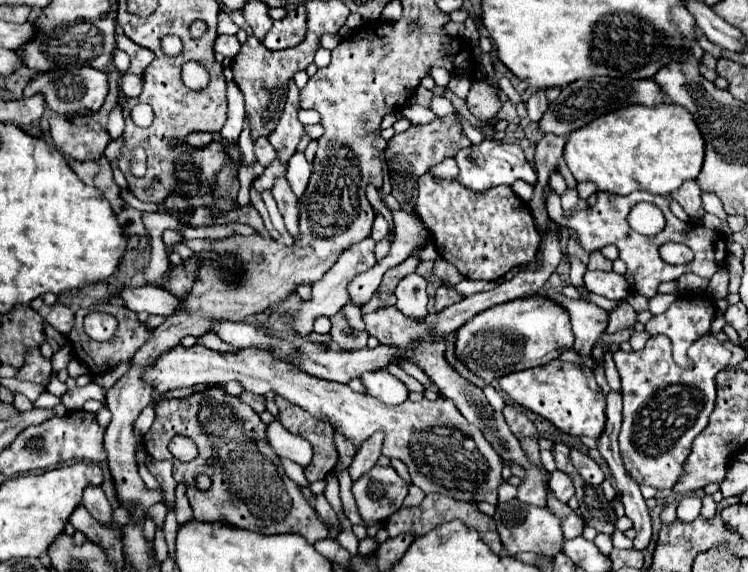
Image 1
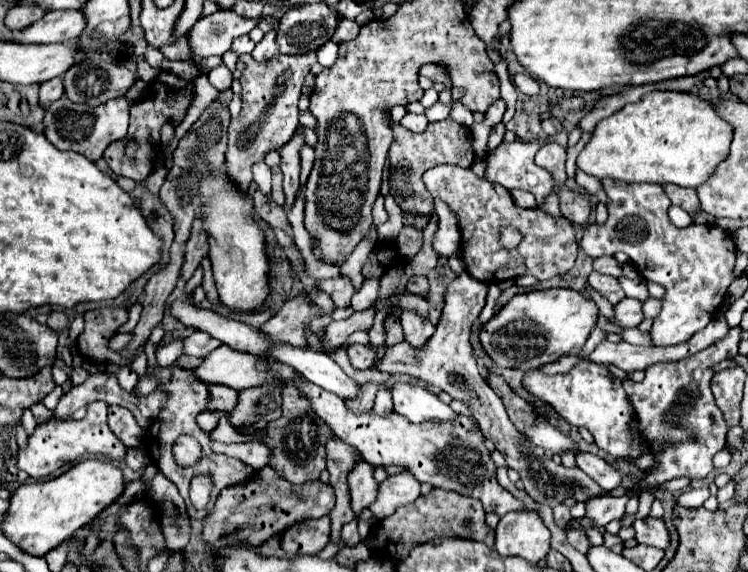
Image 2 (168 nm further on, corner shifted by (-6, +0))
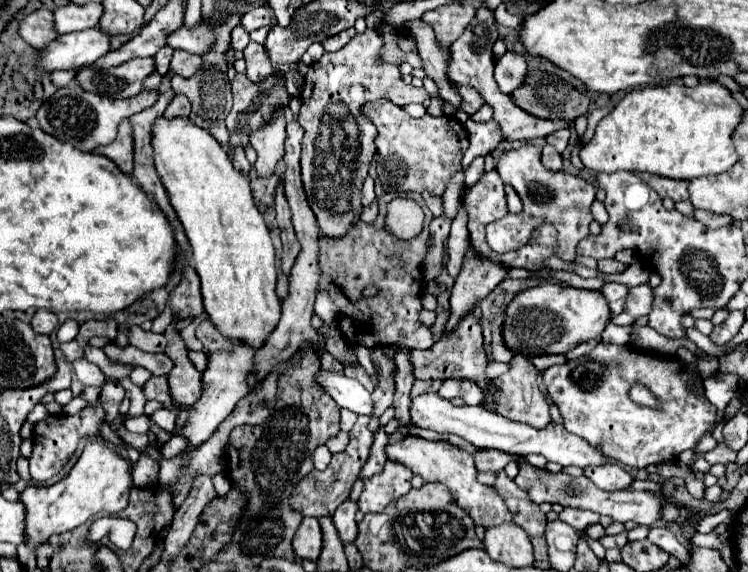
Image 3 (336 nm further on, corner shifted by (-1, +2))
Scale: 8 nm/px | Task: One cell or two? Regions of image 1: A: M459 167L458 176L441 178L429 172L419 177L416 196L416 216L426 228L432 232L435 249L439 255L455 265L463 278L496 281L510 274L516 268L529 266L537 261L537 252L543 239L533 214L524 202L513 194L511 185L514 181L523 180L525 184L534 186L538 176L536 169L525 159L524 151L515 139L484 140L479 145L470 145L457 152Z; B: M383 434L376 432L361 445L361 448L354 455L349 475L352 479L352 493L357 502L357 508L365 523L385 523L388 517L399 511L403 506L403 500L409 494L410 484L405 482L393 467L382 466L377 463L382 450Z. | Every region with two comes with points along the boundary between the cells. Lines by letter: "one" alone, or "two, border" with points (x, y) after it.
A: two, border (458, 176), (457, 178), (465, 186), (476, 192), (501, 184), (509, 186)
B: two, border (377, 464), (363, 476), (352, 482)

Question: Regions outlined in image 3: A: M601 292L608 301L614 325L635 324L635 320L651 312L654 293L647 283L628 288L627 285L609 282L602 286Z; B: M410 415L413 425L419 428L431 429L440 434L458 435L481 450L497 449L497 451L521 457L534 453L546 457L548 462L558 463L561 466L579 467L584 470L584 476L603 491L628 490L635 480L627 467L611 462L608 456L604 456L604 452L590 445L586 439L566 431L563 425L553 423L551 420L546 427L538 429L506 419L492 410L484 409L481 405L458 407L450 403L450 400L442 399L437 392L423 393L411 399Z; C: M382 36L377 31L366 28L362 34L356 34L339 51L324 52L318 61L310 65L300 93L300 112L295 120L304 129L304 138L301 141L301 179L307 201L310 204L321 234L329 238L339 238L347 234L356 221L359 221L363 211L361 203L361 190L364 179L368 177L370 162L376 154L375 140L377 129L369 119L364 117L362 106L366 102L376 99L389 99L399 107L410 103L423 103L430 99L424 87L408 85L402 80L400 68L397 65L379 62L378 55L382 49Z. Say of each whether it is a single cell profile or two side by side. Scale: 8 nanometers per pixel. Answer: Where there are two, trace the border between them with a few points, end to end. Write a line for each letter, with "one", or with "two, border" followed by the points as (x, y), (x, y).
A: two, border (629, 288), (625, 298), (624, 309), (612, 316)
B: two, border (609, 460), (607, 463), (599, 466), (588, 466), (583, 469)
C: one

